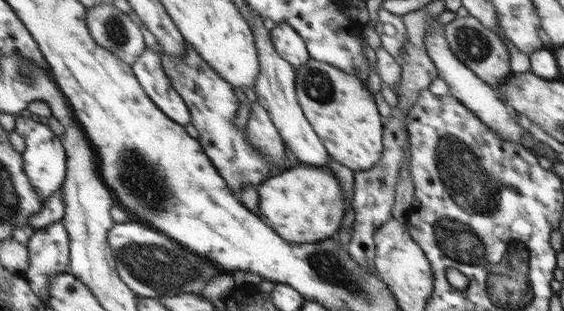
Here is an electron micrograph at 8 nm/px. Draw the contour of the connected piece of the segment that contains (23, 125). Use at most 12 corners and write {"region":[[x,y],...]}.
{"region":[[17,117],[27,176],[47,200],[64,187],[68,151],[45,123]]}

